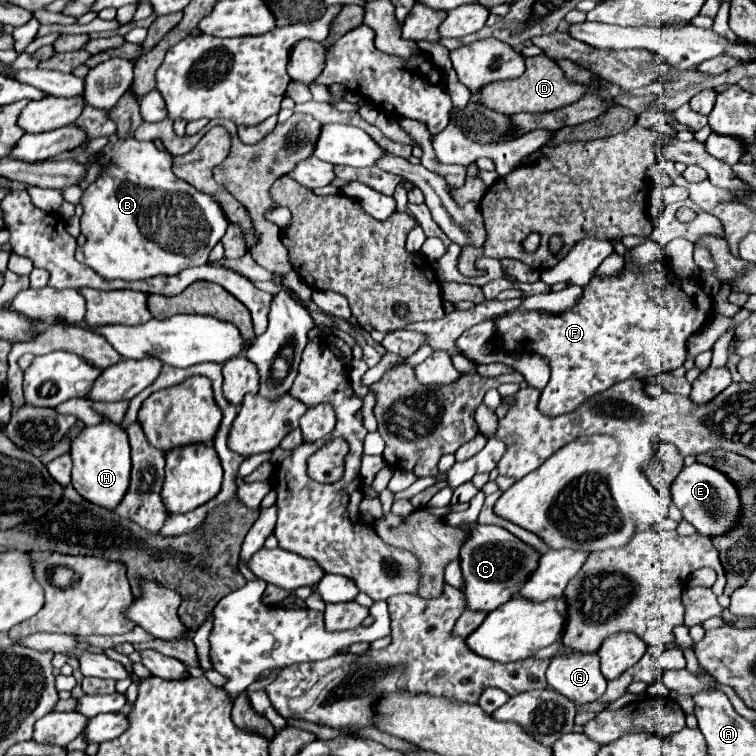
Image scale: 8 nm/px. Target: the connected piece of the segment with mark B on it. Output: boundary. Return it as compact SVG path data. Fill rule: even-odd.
M118 138L98 152L96 162L102 166L102 172L80 198L84 208L80 230L86 236L86 244L76 250L78 262L90 266L108 280L146 280L158 274L178 274L182 268L208 262L208 254L224 236L228 222L212 196L198 192L172 174L170 160L172 154L158 150L154 142L138 142L136 138Z

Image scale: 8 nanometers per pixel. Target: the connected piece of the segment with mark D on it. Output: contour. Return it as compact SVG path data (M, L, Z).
M546 54L526 58L526 72L514 80L498 80L490 82L480 88L480 92L474 96L474 102L502 114L518 114L518 112L550 112L556 108L562 108L566 104L572 104L586 92L588 86L584 84L566 84L564 72L556 66L554 60L550 60Z

